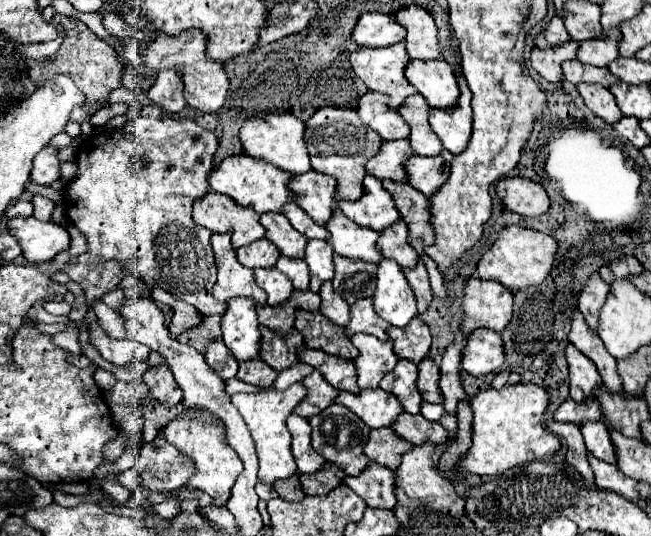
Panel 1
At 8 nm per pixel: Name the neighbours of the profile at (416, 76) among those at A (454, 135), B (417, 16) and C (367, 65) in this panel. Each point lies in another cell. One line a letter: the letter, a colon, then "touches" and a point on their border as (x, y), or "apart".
A: touches (457, 97)
B: touches (426, 59)
C: touches (407, 79)

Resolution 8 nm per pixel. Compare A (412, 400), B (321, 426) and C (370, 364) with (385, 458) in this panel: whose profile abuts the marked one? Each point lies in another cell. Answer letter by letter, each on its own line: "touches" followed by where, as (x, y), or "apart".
A: apart
B: touches (365, 445)
C: apart

